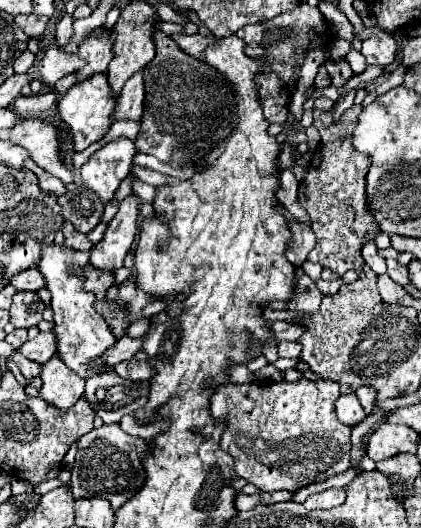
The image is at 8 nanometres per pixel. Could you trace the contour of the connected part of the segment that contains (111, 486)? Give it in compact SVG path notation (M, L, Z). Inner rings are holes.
M120 424L100 426L88 432L78 440L78 452L76 462L72 466L72 478L70 478L70 490L76 498L94 498L102 496L110 500L110 504L118 510L122 504L126 504L142 486L146 480L144 470L144 458L150 452L150 446L146 440L126 434Z

